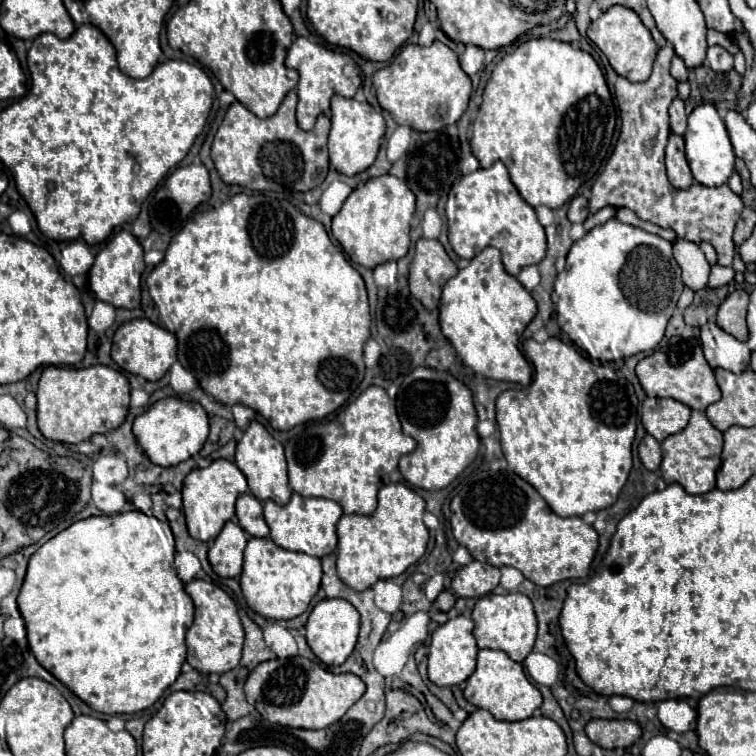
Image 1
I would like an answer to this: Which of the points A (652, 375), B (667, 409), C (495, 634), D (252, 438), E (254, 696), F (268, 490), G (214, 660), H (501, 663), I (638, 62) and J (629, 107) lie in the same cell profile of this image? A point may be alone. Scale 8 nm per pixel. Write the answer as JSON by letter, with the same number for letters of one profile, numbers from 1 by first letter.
{"A":1,"B":2,"C":3,"D":4,"E":5,"F":4,"G":6,"H":7,"I":8,"J":9}

